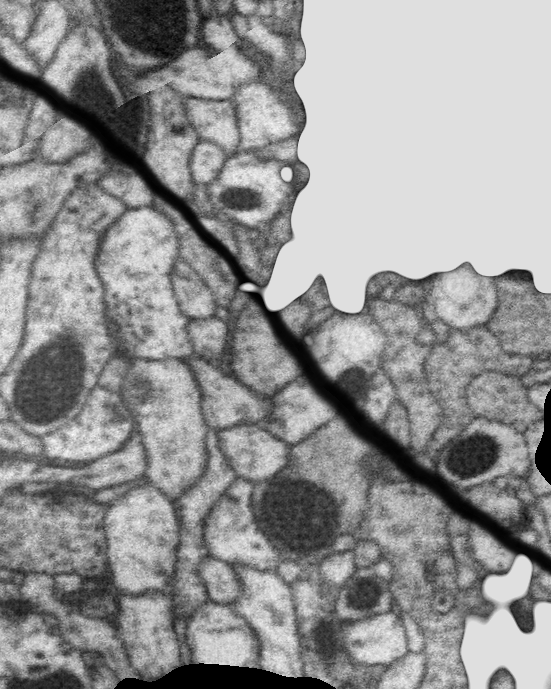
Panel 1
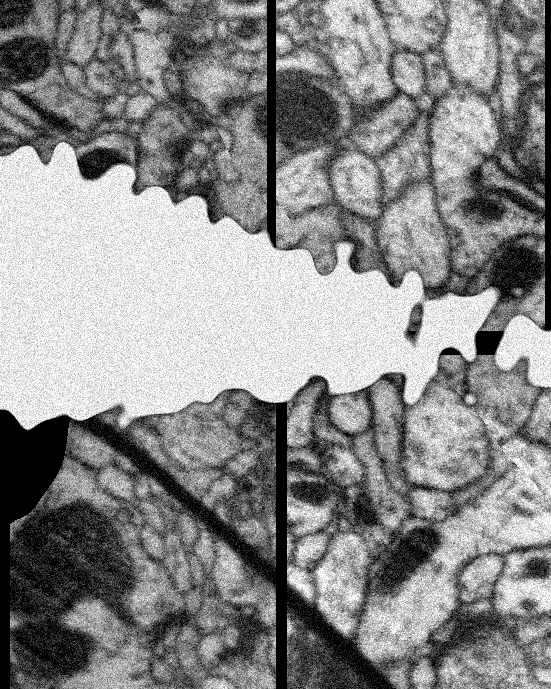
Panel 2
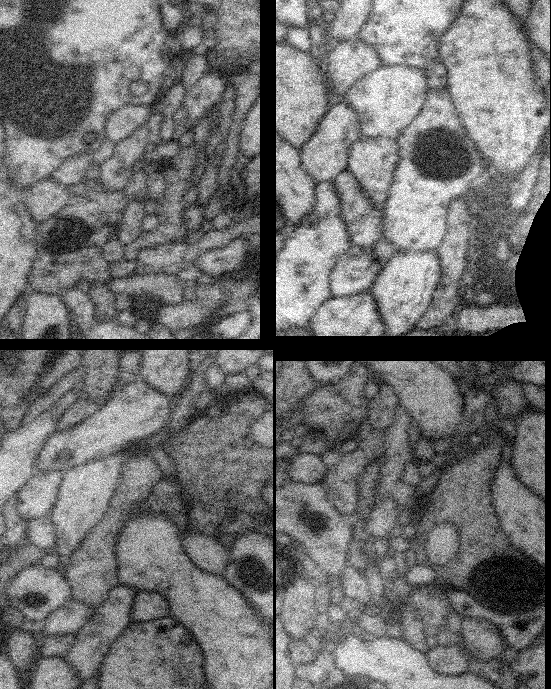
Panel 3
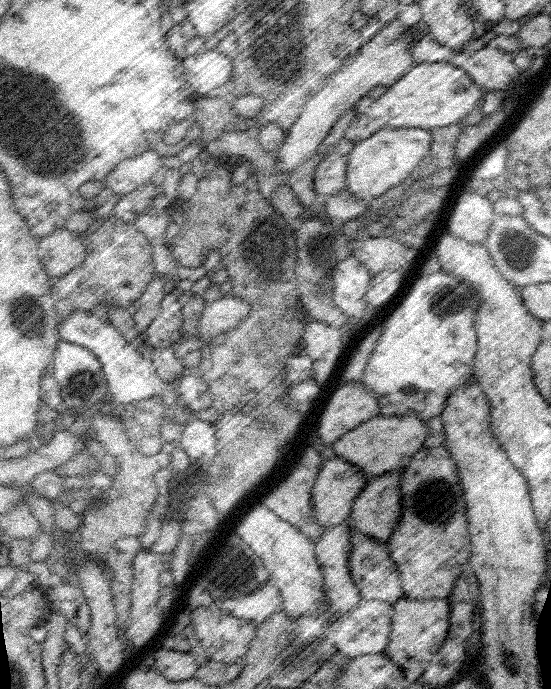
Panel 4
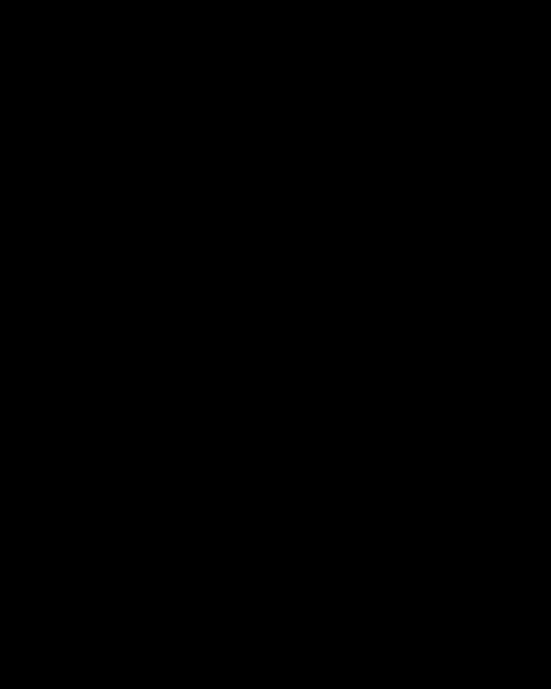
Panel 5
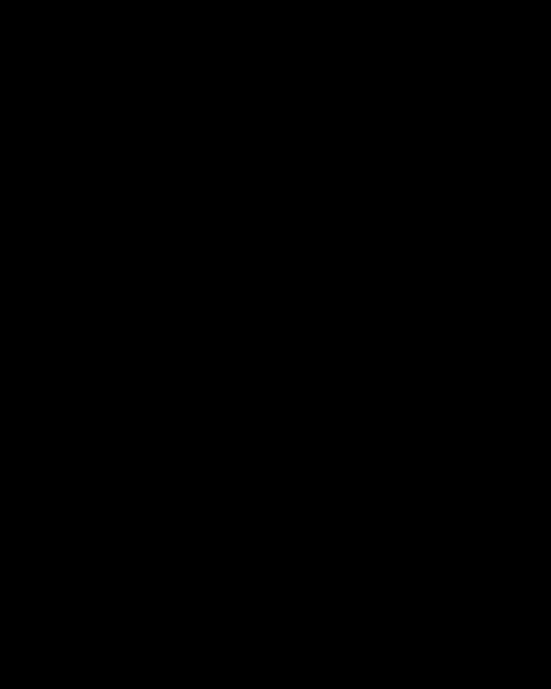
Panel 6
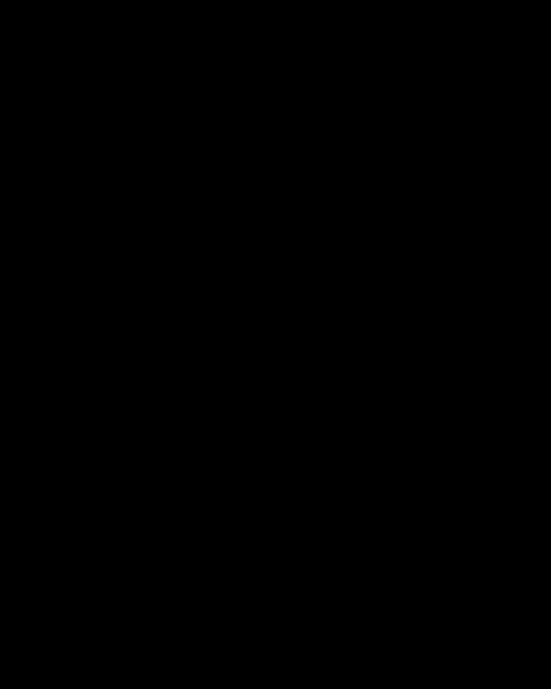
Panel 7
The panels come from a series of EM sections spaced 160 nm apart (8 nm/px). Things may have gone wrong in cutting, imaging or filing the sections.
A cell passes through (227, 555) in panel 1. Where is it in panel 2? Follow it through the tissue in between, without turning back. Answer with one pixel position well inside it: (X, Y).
(376, 135)

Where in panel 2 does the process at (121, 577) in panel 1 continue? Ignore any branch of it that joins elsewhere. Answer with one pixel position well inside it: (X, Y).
(464, 134)

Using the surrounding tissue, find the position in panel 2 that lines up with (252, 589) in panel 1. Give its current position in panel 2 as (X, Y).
(357, 42)

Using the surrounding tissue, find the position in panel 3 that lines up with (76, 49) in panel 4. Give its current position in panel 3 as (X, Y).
(72, 4)

